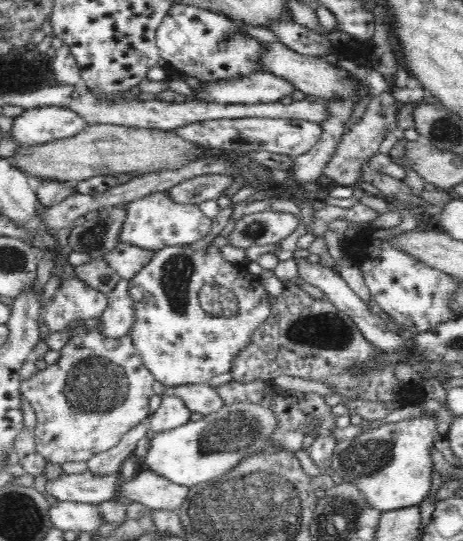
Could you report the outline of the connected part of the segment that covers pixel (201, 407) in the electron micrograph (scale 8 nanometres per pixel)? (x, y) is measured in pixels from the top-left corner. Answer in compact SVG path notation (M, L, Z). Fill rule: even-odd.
M186 384L166 387L166 394L180 398L191 412L208 415L225 406L216 387L203 384Z

